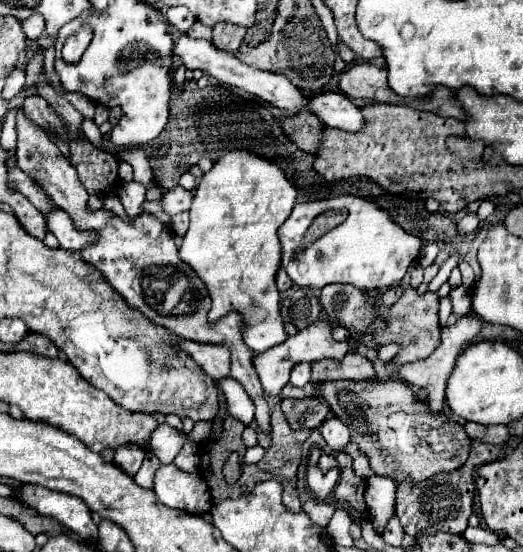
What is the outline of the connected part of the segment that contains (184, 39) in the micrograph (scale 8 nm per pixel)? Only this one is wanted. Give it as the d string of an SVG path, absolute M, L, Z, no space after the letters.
M179 34L175 38L175 44L173 44L173 54L179 56L183 60L183 64L187 68L199 68L203 70L205 74L217 78L219 82L225 82L225 84L231 84L231 86L237 86L245 92L251 92L255 96L259 96L261 100L281 108L281 110L287 110L287 112L299 112L299 110L309 110L309 98L299 90L295 88L285 76L281 74L273 74L273 72L263 72L263 70L255 70L247 64L243 64L241 60L235 58L235 54L231 52L221 52L221 50L215 50L211 42L207 40L195 40L191 38L189 34Z

